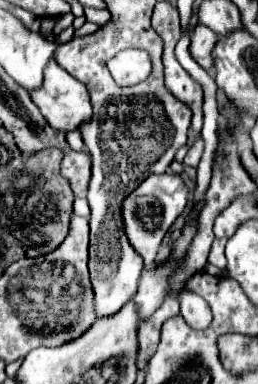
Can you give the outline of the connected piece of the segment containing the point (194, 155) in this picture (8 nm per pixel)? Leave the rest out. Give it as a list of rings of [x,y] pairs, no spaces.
[[[199,134],[196,135],[195,141],[192,147],[189,149],[187,155],[184,158],[184,164],[197,168],[200,159],[204,151],[204,142],[202,141],[202,136]]]

